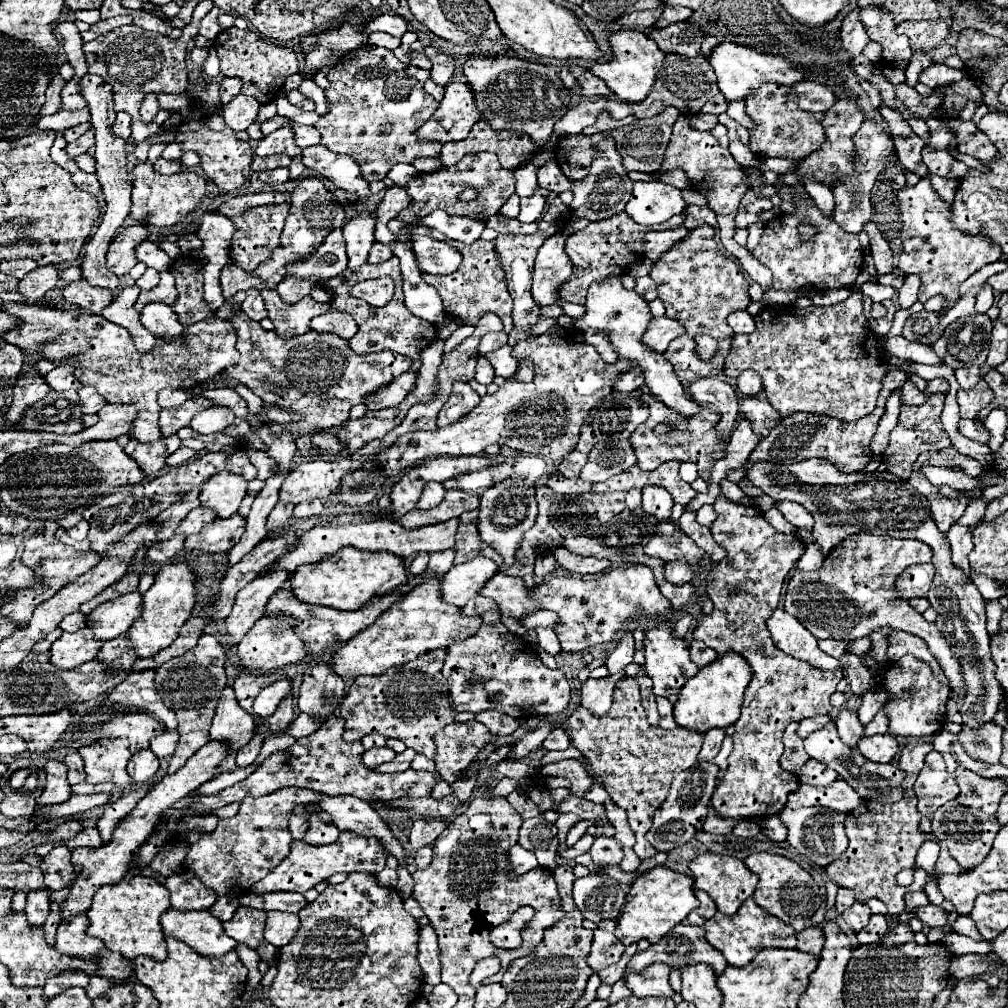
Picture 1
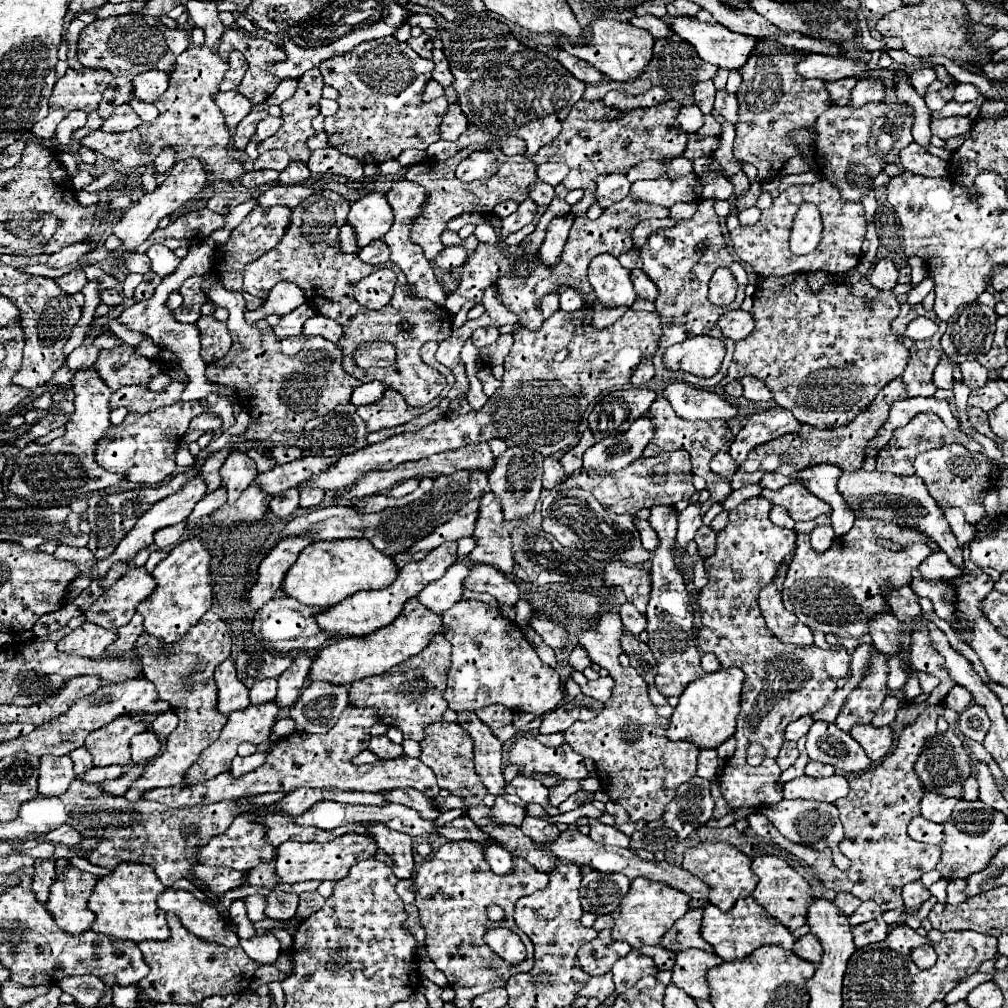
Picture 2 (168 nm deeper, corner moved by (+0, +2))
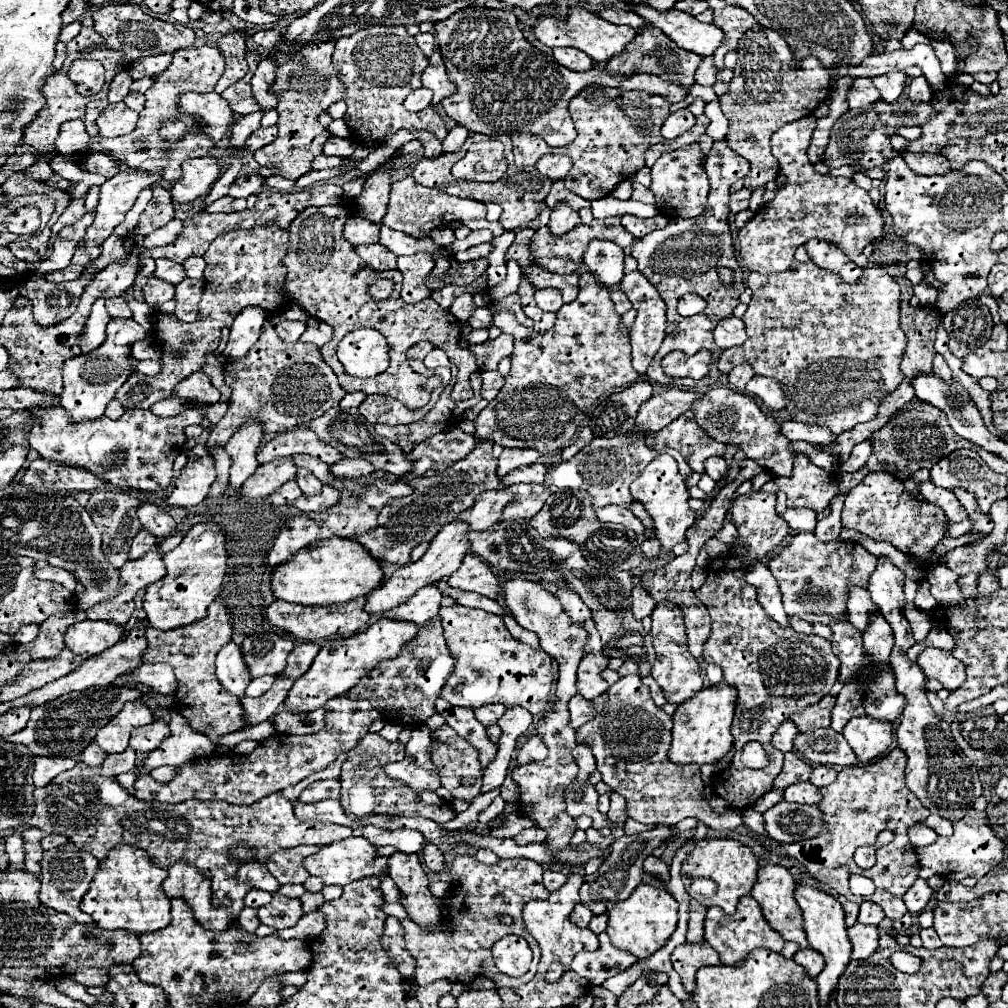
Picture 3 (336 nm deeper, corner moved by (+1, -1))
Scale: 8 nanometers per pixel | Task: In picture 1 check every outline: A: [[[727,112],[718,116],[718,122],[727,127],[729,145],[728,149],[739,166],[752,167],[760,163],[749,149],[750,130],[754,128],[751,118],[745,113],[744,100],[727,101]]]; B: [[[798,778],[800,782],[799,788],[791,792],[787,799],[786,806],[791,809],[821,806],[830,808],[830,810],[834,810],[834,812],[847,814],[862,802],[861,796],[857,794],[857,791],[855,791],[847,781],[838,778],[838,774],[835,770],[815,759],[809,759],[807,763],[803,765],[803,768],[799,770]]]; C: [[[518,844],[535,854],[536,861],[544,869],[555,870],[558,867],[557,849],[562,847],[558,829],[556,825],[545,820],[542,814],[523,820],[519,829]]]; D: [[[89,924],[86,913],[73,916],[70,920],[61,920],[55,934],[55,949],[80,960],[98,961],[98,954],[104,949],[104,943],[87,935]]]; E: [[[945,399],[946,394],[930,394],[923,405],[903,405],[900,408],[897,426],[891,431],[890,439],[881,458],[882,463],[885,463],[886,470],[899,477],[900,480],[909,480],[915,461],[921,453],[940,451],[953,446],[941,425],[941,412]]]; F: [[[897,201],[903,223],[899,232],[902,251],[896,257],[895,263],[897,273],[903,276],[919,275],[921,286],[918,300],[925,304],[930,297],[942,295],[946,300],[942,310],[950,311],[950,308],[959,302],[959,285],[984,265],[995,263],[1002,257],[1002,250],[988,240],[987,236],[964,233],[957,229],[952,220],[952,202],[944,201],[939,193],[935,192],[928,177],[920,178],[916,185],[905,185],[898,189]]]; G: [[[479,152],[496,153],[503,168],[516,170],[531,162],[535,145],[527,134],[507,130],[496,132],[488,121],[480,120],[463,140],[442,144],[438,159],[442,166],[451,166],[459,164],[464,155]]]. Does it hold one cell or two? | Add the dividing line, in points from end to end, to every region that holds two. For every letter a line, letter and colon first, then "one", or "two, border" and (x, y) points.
A: two, border (726, 113), (738, 121), (749, 130)
B: two, border (838, 778), (825, 785), (800, 784)
C: one
D: one
E: one
F: one
G: one

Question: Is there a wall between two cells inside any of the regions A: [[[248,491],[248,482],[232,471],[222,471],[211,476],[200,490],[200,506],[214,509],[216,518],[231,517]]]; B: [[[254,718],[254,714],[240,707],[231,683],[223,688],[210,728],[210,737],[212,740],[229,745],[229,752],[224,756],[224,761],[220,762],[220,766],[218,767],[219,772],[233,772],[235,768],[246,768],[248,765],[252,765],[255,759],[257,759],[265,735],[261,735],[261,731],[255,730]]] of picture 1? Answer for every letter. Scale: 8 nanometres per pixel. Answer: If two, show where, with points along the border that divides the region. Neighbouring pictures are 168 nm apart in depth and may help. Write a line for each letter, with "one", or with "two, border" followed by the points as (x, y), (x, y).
A: one
B: two, border (256, 731), (237, 752), (234, 758), (237, 767)

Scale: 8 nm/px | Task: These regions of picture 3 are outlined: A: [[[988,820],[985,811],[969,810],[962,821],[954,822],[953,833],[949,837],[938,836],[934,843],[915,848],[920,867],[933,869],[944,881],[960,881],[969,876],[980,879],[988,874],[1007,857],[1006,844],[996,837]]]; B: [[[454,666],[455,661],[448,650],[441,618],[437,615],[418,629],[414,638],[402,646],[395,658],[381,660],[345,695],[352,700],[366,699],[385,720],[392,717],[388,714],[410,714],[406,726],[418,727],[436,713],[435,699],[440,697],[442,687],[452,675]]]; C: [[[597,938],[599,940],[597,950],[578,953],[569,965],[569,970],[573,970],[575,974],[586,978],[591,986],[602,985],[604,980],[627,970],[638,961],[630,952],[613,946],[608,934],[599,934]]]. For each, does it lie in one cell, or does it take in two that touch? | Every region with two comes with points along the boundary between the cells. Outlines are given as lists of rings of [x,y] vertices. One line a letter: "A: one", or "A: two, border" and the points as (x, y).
A: one
B: one
C: one

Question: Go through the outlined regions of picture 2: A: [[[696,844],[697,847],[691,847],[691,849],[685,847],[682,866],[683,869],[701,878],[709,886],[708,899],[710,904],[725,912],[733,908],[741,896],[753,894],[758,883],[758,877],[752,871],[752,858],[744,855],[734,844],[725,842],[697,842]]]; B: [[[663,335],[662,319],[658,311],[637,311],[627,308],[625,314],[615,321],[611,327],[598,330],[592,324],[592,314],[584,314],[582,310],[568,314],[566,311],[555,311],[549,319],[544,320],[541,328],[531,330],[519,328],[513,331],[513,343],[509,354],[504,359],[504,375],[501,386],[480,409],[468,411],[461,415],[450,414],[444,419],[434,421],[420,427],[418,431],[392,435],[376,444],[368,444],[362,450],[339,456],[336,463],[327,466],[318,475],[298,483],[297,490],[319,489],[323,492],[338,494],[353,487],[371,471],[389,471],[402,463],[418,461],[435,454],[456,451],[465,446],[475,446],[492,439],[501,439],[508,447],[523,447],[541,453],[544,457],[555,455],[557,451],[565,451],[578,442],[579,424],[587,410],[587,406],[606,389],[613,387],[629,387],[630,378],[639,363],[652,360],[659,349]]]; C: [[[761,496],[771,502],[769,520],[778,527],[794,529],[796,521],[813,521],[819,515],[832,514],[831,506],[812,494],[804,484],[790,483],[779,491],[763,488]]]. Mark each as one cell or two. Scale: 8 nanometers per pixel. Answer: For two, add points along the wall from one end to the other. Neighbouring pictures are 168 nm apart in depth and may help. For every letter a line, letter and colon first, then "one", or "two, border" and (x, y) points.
A: one
B: one
C: two, border (772, 506), (781, 506), (795, 521)

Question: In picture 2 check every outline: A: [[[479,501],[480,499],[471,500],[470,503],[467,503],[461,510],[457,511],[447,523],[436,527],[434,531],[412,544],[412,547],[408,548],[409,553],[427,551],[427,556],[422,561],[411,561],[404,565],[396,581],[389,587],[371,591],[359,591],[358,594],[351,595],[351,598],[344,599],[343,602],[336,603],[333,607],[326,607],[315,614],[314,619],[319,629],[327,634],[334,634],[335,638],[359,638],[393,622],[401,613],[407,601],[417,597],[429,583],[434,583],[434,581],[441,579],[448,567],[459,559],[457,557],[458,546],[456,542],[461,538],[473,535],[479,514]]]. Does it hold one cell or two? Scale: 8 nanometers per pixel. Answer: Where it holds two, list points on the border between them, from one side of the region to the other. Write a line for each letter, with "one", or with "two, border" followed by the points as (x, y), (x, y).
A: two, border (455, 542), (445, 542), (428, 552)

